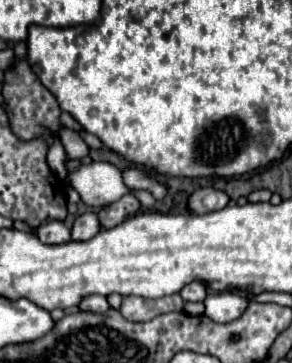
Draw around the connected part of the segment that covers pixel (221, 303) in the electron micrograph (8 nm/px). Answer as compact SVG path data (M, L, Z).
M220 292L220 294L208 294L204 300L206 316L214 322L230 322L236 320L246 310L246 298L236 292Z

